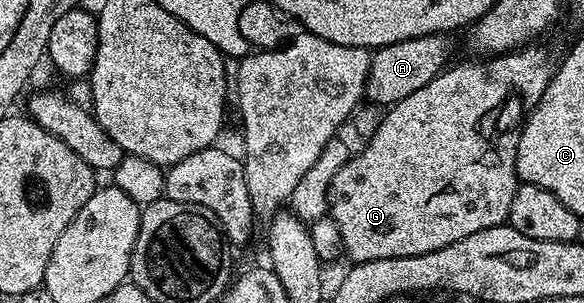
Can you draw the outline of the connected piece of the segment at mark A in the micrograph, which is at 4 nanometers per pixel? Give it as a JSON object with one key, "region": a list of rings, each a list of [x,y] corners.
{"region":[[[447,34],[422,36],[374,49],[367,75],[366,99],[372,104],[390,106],[401,102],[401,98],[409,98],[409,94],[421,90],[421,86],[433,82],[433,78],[448,67],[451,39]]]}

